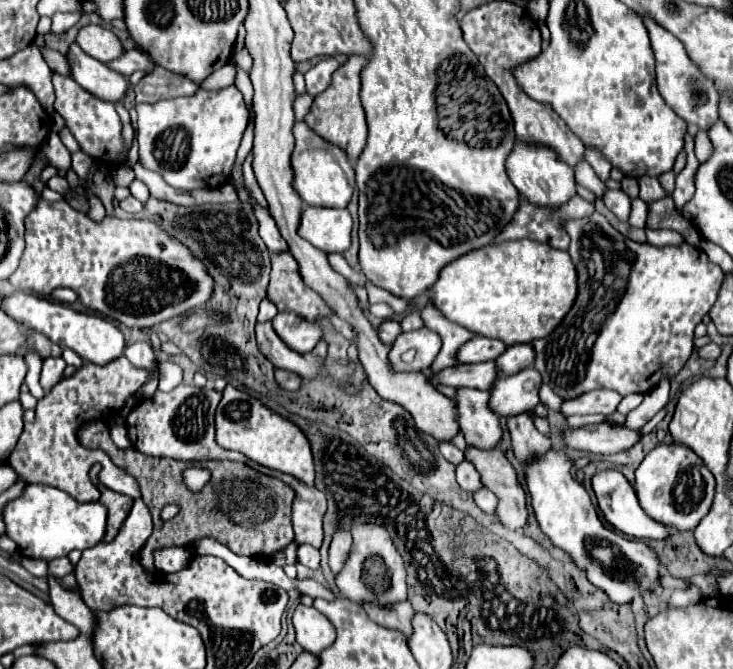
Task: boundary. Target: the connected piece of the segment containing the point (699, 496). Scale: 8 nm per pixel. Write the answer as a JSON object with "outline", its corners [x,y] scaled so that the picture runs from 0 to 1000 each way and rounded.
{"outline":[[[915,662],[894,668],[866,704],[866,731],[877,764],[888,776],[926,794],[945,794],[970,764],[975,728],[978,722],[973,707],[965,701],[959,686],[935,665]]]}

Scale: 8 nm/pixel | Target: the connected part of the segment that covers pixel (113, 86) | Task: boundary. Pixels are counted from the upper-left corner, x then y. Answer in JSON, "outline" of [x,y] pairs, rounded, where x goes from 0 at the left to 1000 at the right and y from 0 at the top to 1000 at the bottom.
{"outline":[[[102,64],[97,67],[91,88],[97,94],[100,118],[116,136],[121,136],[130,145],[149,151],[149,154],[160,154],[173,142],[173,133],[176,133],[173,115],[149,103],[143,94],[121,85],[119,79],[113,79],[108,73],[108,67],[102,67]]]}

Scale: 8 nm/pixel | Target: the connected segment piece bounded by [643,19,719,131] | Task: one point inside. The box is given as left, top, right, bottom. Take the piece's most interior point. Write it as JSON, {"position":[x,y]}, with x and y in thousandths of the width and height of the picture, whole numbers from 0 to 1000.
{"position":[943,143]}

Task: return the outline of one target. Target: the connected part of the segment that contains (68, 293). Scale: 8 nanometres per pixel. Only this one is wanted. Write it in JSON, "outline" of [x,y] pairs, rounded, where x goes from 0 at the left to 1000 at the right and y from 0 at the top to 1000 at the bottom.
{"outline":[[[75,432],[75,435],[70,438],[70,447],[80,450],[80,453],[91,453],[91,456],[97,456],[97,453],[105,450],[105,438],[97,435],[97,432]]]}

